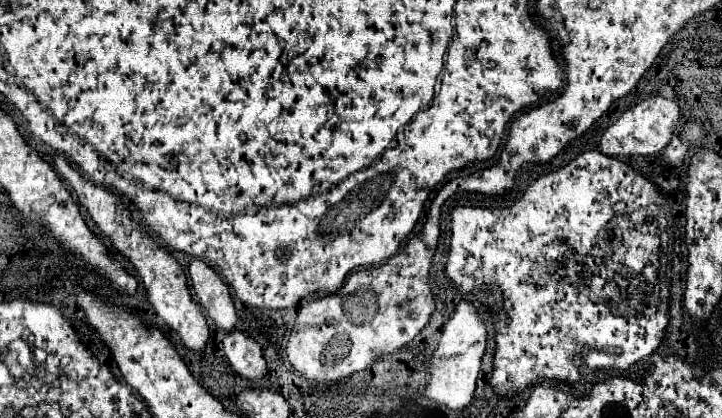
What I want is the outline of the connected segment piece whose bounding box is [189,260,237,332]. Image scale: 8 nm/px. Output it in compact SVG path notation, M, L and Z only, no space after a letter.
M201 260L189 262L189 276L197 294L197 302L205 314L215 322L217 328L225 332L233 330L237 322L237 310L231 300L229 286L221 280L221 276Z

